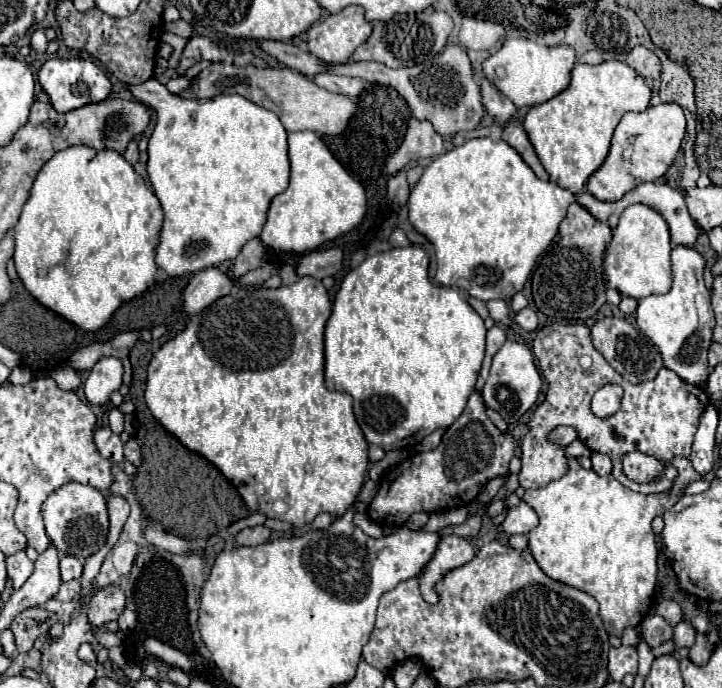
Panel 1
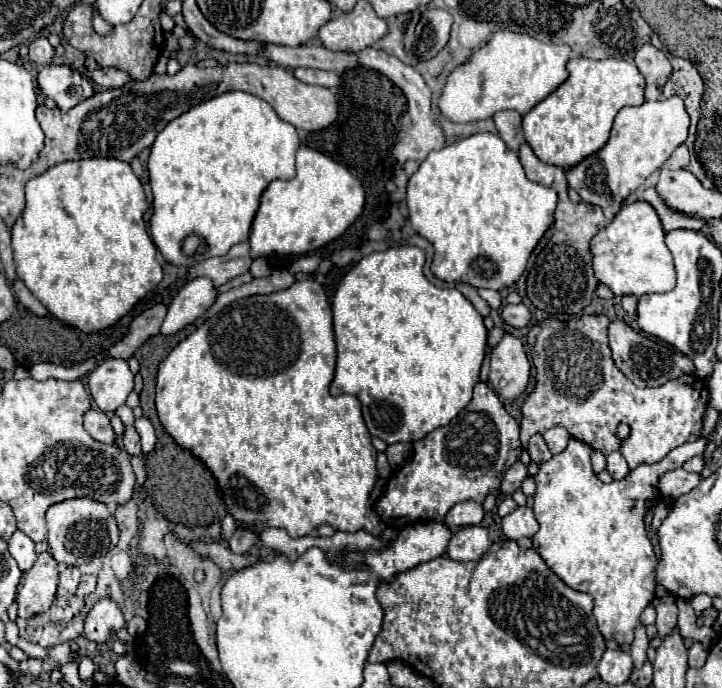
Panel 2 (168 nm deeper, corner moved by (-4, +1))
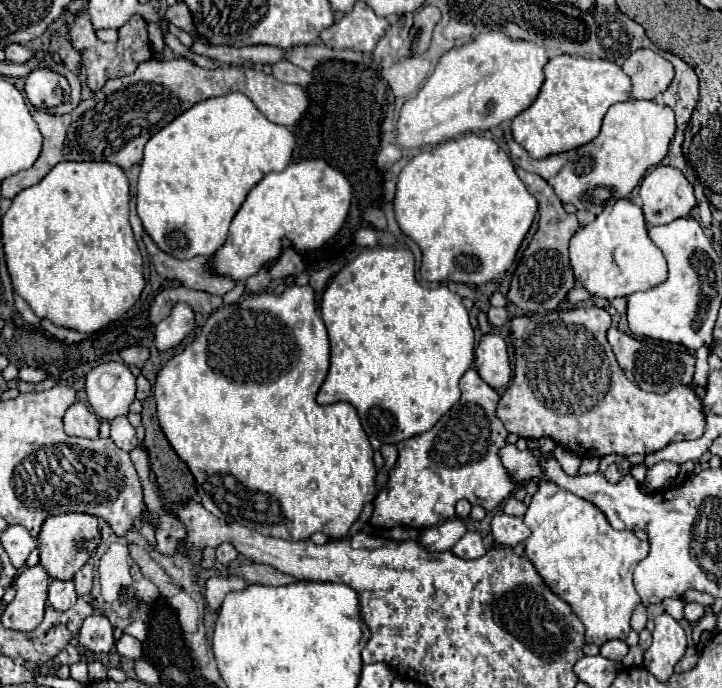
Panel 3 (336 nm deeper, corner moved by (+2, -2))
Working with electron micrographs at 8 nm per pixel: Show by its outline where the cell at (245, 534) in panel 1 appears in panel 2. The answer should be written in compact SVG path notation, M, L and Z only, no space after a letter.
M237 529L233 537L229 539L229 549L233 553L247 553L255 543L259 541L259 535L249 529Z

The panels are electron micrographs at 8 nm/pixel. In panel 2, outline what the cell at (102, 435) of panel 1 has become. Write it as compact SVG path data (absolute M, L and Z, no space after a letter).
M87 411L85 413L85 429L99 443L115 443L115 431L109 423L109 417L103 411Z

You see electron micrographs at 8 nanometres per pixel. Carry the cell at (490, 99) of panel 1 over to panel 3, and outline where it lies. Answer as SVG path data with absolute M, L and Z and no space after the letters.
M627 100L617 102L607 110L601 122L601 132L593 142L569 152L535 160L509 134L505 134L505 140L515 166L545 178L563 204L571 202L577 210L587 210L597 216L607 202L613 204L621 198L627 198L643 174L667 156L673 134L675 114L671 108L659 106L651 100Z

